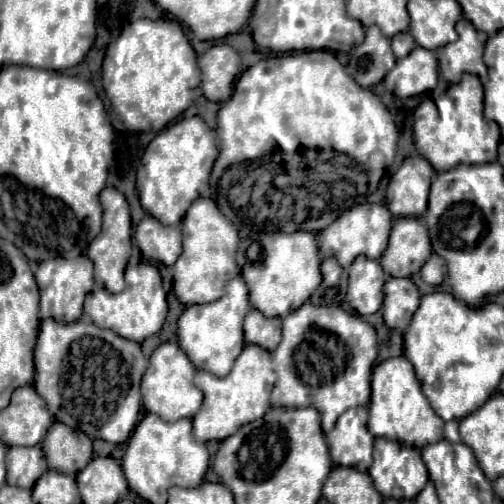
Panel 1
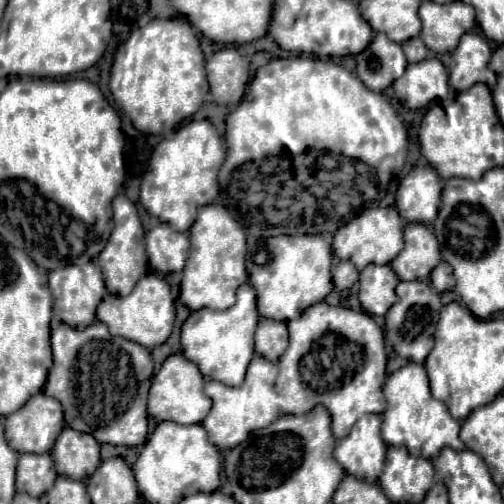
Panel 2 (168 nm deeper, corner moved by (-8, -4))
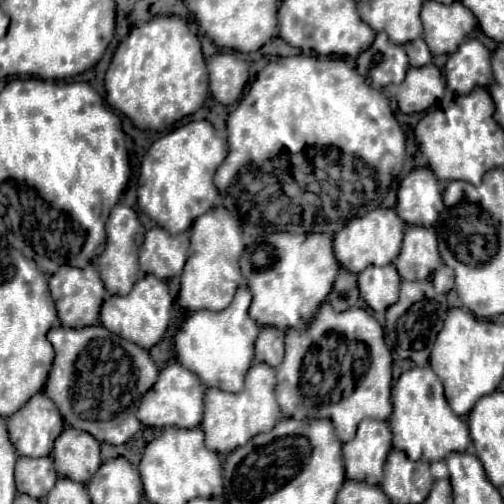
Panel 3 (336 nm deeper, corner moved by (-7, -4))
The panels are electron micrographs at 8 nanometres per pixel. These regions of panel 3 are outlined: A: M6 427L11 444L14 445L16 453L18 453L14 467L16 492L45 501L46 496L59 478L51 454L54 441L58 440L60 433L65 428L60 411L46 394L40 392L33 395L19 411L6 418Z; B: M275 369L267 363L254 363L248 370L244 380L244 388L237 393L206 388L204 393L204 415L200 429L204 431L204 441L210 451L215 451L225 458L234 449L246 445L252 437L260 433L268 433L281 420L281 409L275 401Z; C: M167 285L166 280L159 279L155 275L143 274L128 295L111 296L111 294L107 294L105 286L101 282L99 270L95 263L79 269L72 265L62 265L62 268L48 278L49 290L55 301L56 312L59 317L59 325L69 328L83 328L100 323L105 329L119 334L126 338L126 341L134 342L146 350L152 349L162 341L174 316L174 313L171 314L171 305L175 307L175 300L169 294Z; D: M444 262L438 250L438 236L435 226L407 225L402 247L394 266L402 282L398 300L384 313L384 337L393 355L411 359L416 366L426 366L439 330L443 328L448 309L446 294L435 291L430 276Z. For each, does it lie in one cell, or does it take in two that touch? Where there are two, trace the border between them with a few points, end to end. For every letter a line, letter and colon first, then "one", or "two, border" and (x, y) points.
A: two, border (50, 455), (34, 456), (18, 456)
B: one
C: two, border (107, 294), (99, 306), (97, 319), (99, 322)
D: two, border (429, 278), (415, 280), (402, 280)

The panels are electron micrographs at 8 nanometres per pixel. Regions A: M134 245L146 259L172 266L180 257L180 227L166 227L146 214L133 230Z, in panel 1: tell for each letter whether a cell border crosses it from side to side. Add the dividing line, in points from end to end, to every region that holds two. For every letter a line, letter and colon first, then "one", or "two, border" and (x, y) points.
A: one

